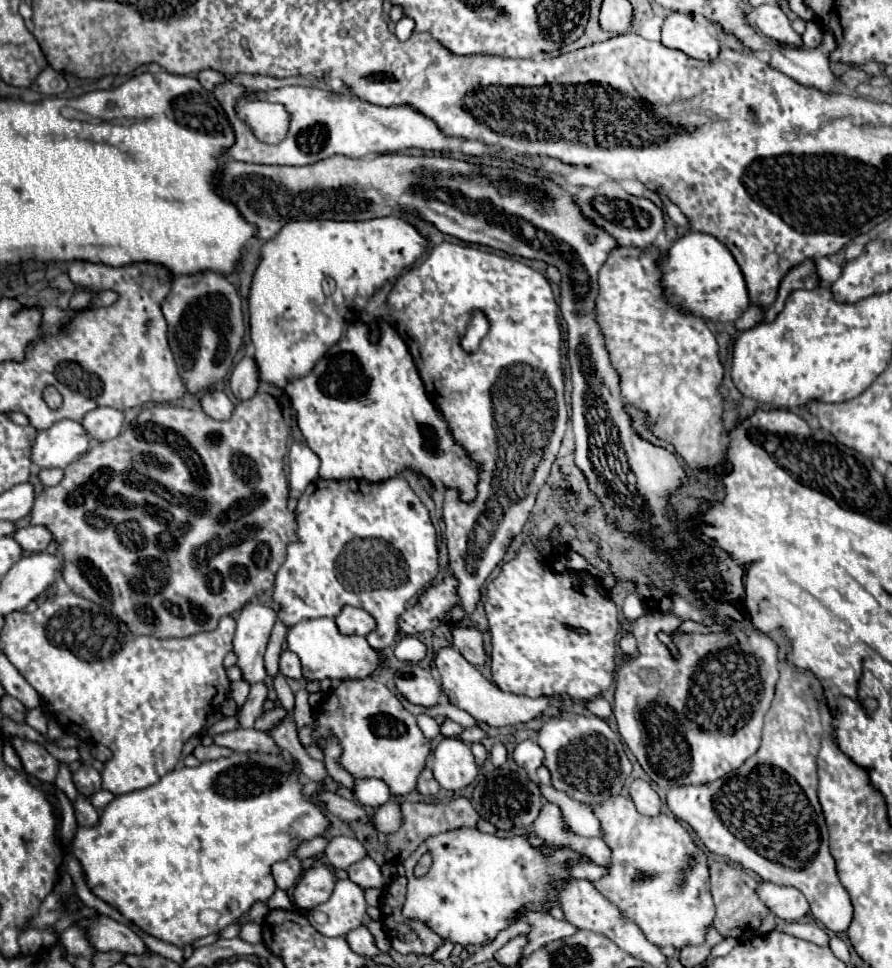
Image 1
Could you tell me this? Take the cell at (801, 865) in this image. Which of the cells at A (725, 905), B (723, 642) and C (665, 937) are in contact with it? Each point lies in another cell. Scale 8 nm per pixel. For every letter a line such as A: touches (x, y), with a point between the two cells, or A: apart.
A: touches (738, 865)
B: touches (717, 778)
C: touches (689, 829)

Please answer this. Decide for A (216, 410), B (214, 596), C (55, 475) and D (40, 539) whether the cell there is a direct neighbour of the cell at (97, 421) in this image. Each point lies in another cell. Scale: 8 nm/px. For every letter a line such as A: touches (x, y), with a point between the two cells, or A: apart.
A: apart
B: touches (111, 438)
C: apart
D: apart

